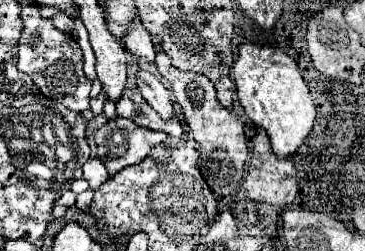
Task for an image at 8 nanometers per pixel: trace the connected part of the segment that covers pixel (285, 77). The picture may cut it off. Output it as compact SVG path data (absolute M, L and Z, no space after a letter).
M251 43L241 45L239 59L233 65L233 79L245 115L257 127L267 131L273 153L281 159L293 157L297 149L303 145L303 141L309 137L315 123L315 105L307 89L307 83L297 67L297 61L281 49Z

